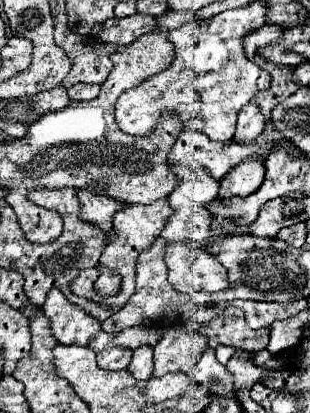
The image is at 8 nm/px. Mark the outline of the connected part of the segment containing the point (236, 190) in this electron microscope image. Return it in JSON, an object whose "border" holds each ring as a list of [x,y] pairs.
{"border":[[[250,156],[248,160],[240,162],[238,166],[230,168],[226,176],[220,180],[220,196],[234,198],[234,196],[250,196],[258,190],[264,180],[264,160],[260,156]]]}

